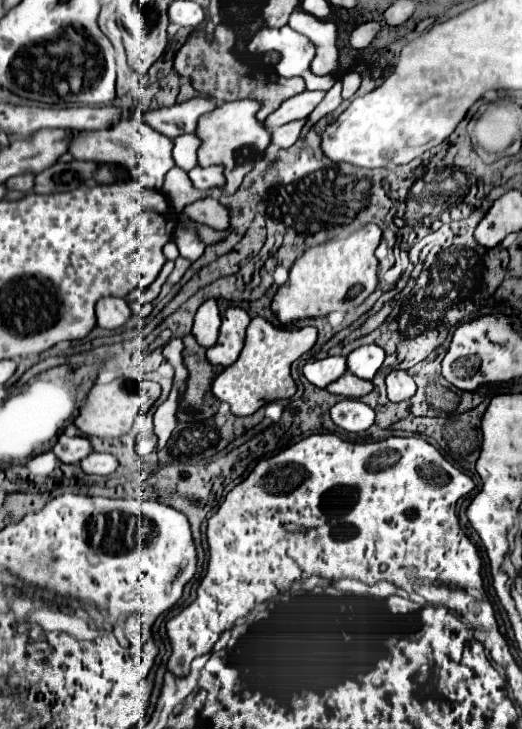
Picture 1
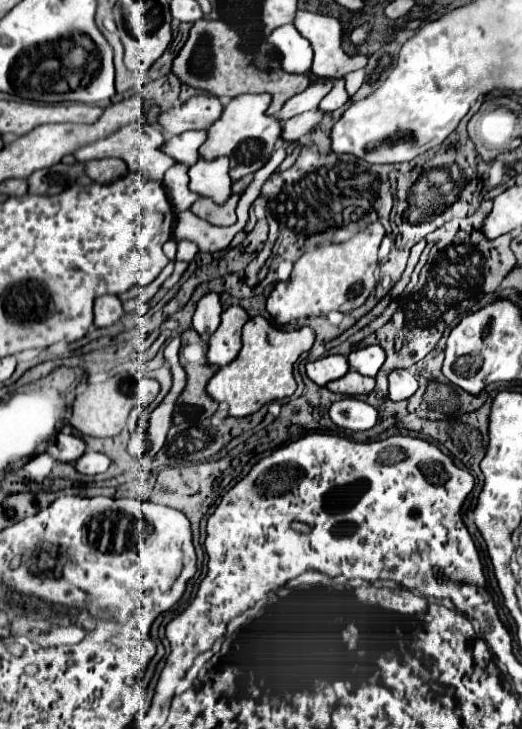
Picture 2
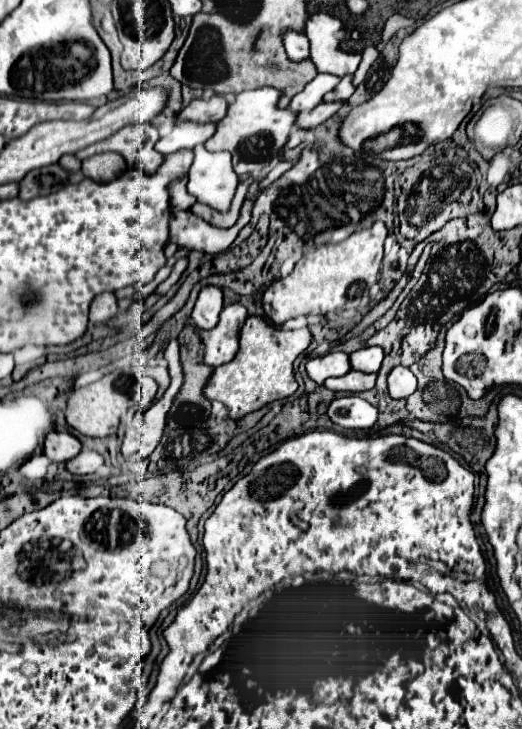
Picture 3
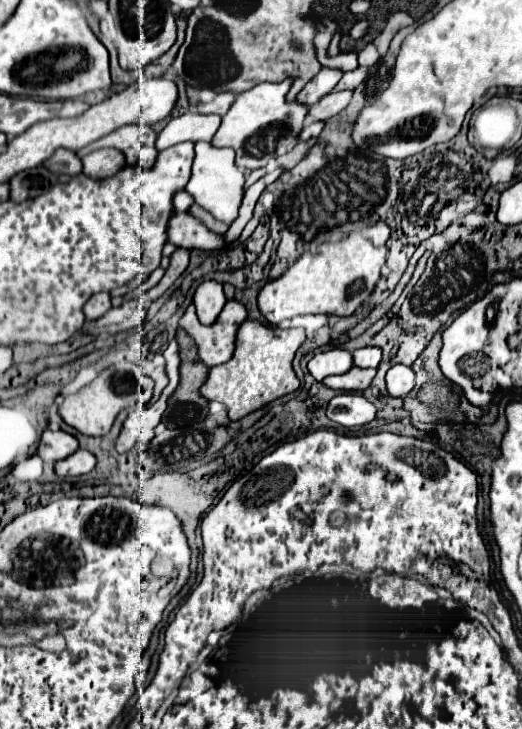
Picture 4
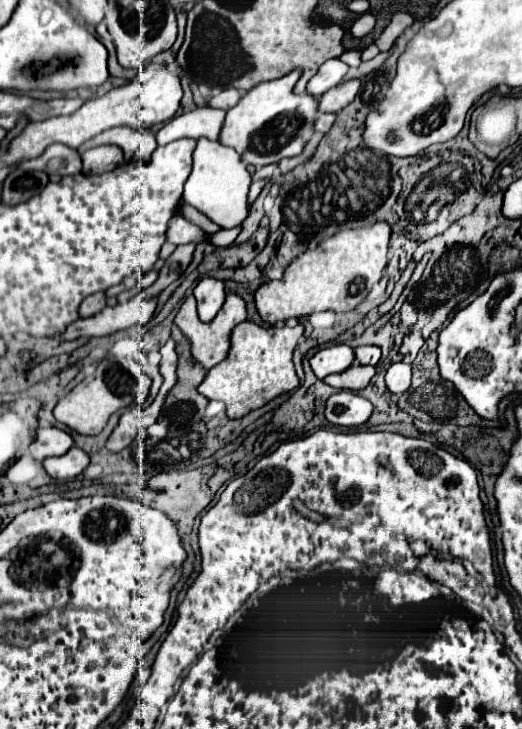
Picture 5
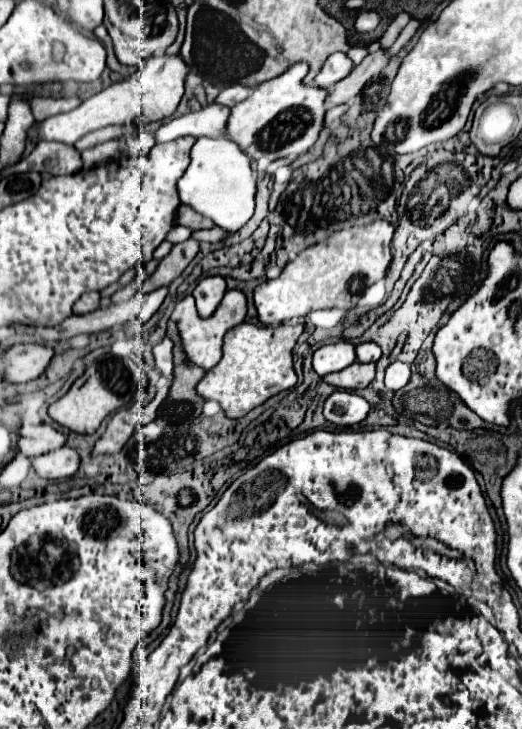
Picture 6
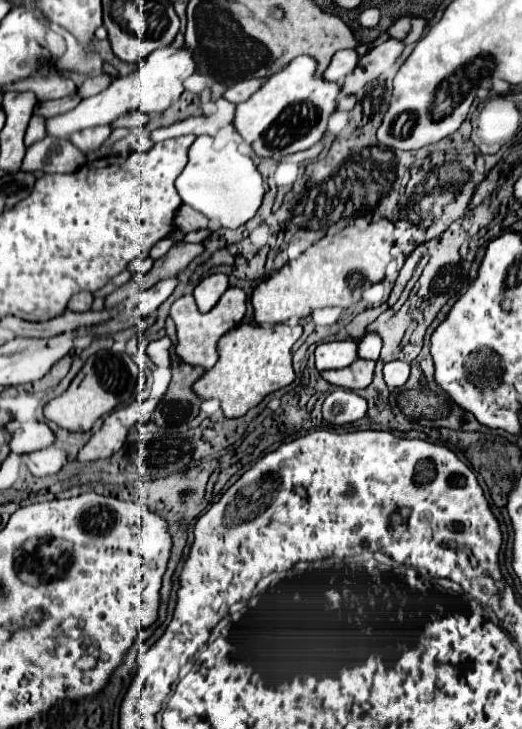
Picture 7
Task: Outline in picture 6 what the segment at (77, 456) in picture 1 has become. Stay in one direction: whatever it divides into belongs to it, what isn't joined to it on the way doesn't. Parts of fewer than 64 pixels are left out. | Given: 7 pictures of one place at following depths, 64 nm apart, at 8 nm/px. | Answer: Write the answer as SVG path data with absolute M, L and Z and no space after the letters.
M38 424L38 426L24 426L18 430L18 454L24 454L28 458L32 456L40 456L44 452L62 448L66 444L64 434L60 434L58 430L54 430L48 424Z

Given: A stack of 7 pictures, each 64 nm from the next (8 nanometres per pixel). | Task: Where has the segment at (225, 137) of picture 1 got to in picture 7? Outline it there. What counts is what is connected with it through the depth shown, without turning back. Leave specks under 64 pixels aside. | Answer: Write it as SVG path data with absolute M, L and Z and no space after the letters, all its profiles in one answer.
M312 56L294 58L286 68L272 74L264 86L236 108L234 126L238 134L254 146L262 158L280 158L300 150L308 150L326 132L330 116L336 112L342 84L328 82L316 74L318 62Z

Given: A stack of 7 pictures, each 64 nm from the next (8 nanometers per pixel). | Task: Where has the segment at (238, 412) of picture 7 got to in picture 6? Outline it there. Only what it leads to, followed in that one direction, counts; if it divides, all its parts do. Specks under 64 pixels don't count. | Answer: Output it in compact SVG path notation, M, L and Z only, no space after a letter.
M242 322L224 336L222 360L204 374L198 382L196 392L204 400L218 400L228 418L242 418L252 408L264 404L270 396L288 390L296 384L296 372L292 368L292 348L302 334L302 324L288 326L280 324L276 328L256 326Z

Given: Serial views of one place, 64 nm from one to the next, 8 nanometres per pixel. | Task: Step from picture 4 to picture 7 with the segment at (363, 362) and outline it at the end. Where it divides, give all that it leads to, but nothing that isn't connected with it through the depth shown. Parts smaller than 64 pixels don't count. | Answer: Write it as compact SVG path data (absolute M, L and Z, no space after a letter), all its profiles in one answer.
M366 332L358 344L358 356L366 360L378 360L382 348L382 338L376 332Z

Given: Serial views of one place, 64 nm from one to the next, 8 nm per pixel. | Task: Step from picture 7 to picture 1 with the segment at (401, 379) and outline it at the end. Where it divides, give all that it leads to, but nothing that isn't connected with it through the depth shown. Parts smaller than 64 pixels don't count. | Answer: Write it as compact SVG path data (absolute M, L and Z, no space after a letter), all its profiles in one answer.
M392 370L386 376L386 386L390 402L404 402L416 394L416 382L406 370Z

